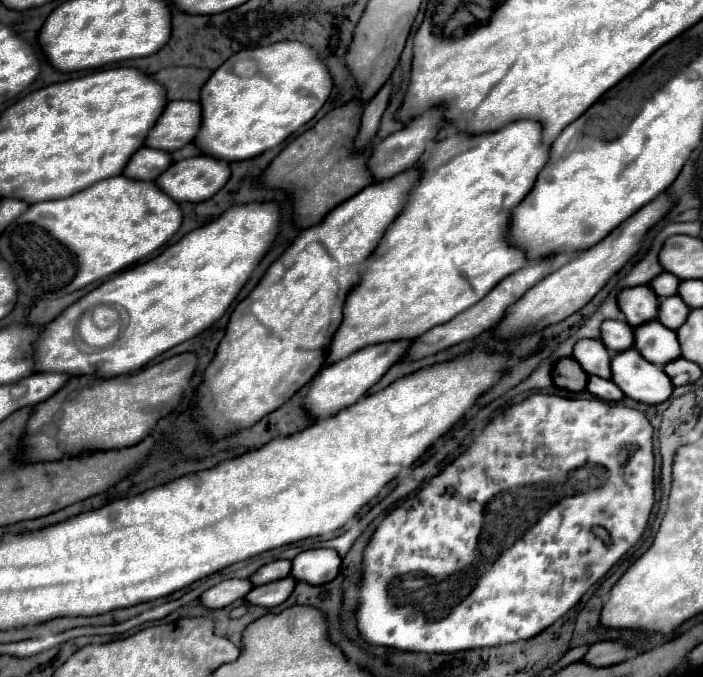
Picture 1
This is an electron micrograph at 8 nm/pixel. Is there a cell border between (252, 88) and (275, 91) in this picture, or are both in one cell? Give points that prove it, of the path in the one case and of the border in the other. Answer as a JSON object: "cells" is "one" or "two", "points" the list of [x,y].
{"cells":"one","points":[[260,90]]}

